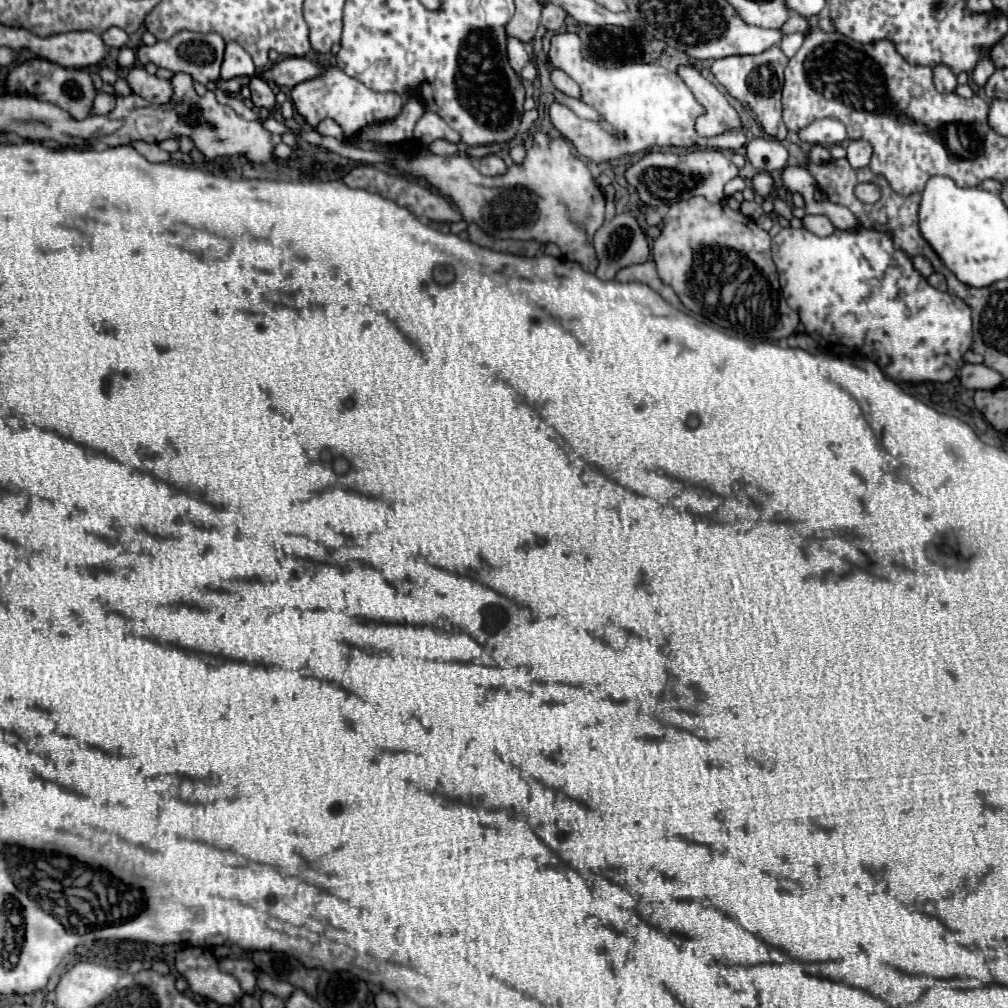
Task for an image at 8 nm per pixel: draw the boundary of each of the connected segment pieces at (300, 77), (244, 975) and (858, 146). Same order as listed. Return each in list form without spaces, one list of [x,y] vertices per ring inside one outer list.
[[[284,58],[276,64],[270,66],[268,72],[260,74],[266,80],[276,82],[278,86],[286,86],[286,88],[294,88],[296,84],[302,84],[306,80],[318,78],[322,72],[318,68],[318,64],[310,62],[308,58]]]
[[[224,958],[224,960],[220,960],[220,968],[224,972],[230,972],[232,976],[236,976],[240,980],[240,986],[244,988],[246,994],[254,994],[258,970],[256,970],[256,966],[250,960],[230,960],[230,958]]]
[[[852,140],[848,144],[848,154],[846,154],[846,160],[850,162],[852,168],[864,168],[868,166],[870,158],[872,158],[872,146],[864,140]]]

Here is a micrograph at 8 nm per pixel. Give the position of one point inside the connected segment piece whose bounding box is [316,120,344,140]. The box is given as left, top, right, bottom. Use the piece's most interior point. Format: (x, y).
(330, 128)

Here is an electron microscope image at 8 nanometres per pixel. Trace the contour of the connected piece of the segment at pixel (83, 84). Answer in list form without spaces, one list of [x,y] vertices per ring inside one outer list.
[[[30,60],[30,62],[20,64],[18,68],[14,68],[8,74],[4,88],[8,92],[28,94],[28,96],[34,96],[38,100],[52,102],[52,104],[60,106],[62,110],[70,112],[74,118],[86,118],[88,116],[88,110],[92,106],[92,100],[96,96],[96,90],[92,86],[90,74],[86,70],[64,68],[64,66],[54,64],[54,62],[48,62],[48,60]]]

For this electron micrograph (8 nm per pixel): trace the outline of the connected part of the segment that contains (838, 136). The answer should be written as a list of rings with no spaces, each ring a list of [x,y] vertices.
[[[834,118],[814,120],[806,128],[802,128],[798,132],[798,136],[806,144],[820,144],[820,146],[840,144],[840,142],[844,142],[848,138],[844,124],[840,124],[840,120],[834,120]]]

